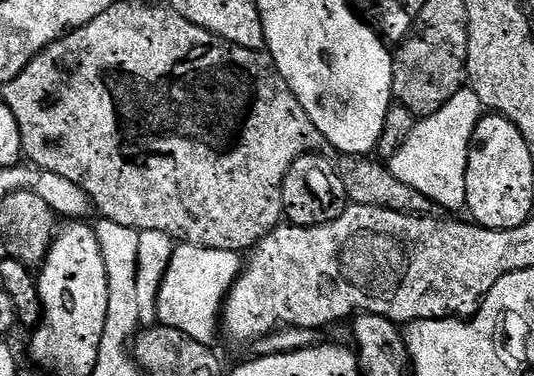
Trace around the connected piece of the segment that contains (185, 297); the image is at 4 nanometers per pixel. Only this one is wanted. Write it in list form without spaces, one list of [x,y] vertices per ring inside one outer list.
[[[191,243],[175,246],[158,294],[157,322],[163,327],[180,329],[180,333],[192,337],[192,341],[213,344],[213,339],[220,335],[222,304],[235,279],[241,275],[243,266],[243,256],[236,251],[204,249]]]

